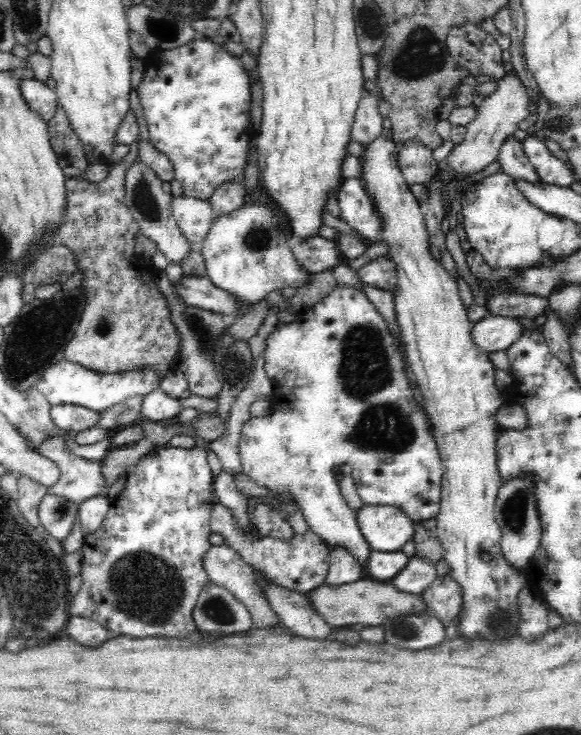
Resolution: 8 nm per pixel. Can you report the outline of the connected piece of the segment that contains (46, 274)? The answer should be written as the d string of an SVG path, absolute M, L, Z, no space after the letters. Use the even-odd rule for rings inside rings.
M60 242L52 244L24 270L23 301L26 304L32 302L35 299L34 290L40 285L51 284L52 281L50 278L56 272L60 274L58 282L62 284L72 276L75 270L76 261L74 261L72 251L60 244Z

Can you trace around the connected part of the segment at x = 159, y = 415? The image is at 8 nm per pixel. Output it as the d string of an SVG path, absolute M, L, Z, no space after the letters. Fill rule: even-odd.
M161 389L154 390L143 398L141 418L155 423L165 423L170 418L175 421L185 404L185 400L175 400Z

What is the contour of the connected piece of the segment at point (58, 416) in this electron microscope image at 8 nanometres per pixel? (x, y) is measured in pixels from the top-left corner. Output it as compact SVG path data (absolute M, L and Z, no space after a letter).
M72 404L51 405L50 412L54 424L66 431L76 430L76 432L80 432L94 428L96 420L99 418L99 412Z

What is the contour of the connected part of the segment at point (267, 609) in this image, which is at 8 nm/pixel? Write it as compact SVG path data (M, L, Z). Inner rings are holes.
M212 545L203 557L202 567L210 581L227 588L239 602L244 604L250 613L252 628L284 630L283 622L277 618L277 614L267 602L266 595L261 590L254 571L250 565L246 564L246 561L240 558L240 555L236 555L234 550L228 549L226 545Z

